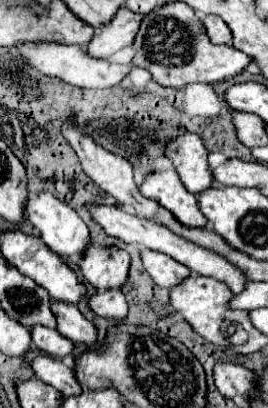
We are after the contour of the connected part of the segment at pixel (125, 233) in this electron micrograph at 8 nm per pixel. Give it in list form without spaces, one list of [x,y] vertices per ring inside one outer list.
[[[91,204],[89,206],[89,214],[93,218],[93,222],[97,222],[109,236],[115,236],[115,238],[121,238],[123,242],[135,242],[135,244],[141,244],[143,248],[149,248],[149,250],[155,250],[155,252],[163,252],[167,256],[171,256],[173,260],[181,262],[183,266],[187,266],[193,274],[199,274],[199,276],[209,276],[209,278],[215,278],[215,280],[221,280],[225,282],[233,292],[241,292],[241,284],[247,280],[239,268],[235,268],[231,262],[227,262],[223,256],[211,252],[211,250],[205,250],[185,238],[179,238],[175,236],[173,232],[169,232],[165,226],[153,222],[153,220],[145,220],[145,218],[139,218],[131,212],[125,212],[123,208],[119,206],[109,206],[109,204]]]

